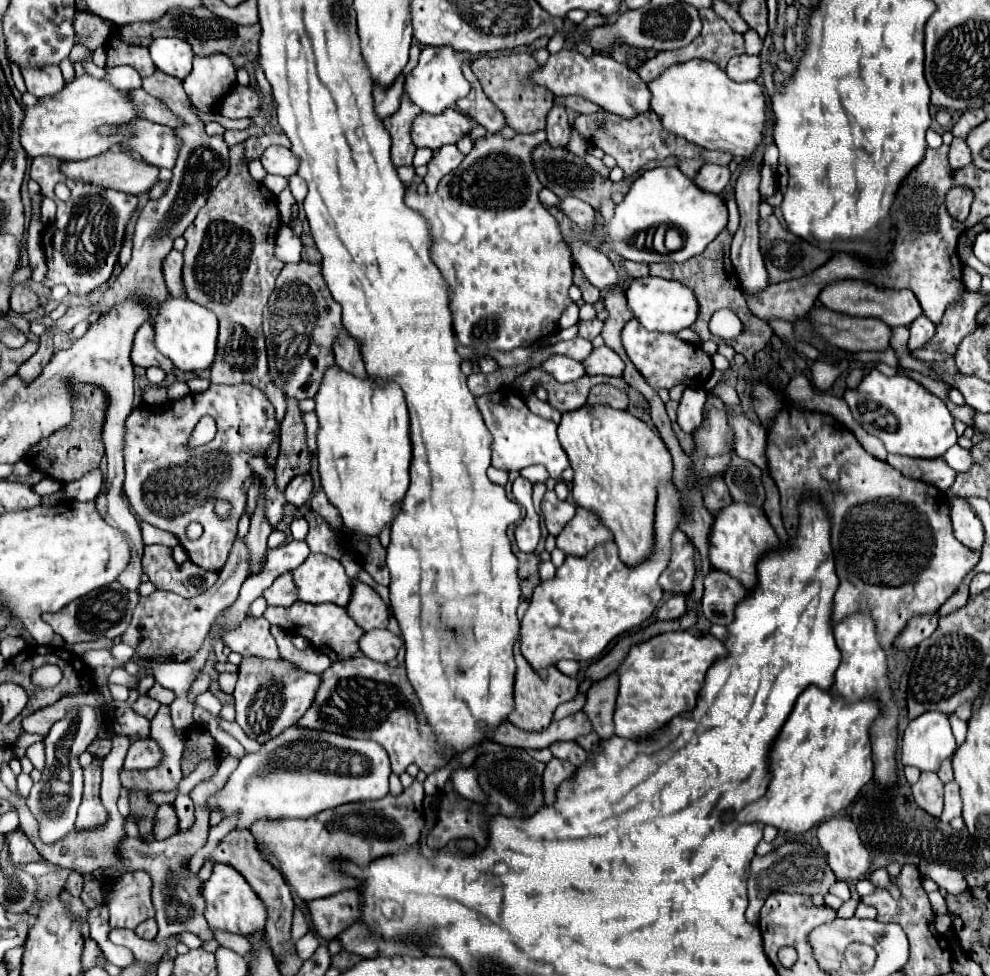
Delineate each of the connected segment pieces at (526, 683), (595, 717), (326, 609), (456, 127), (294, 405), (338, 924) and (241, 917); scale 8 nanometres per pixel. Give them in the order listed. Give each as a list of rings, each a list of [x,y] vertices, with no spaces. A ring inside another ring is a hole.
[[[521,641],[515,643],[515,663],[517,663],[517,673],[515,673],[515,709],[511,711],[509,721],[515,727],[525,729],[525,731],[541,731],[541,729],[545,729],[551,723],[555,709],[561,703],[571,701],[577,695],[579,681],[573,679],[573,677],[567,677],[567,675],[559,673],[557,667],[553,667],[553,665],[547,667],[547,679],[541,679],[541,675],[537,675],[537,671],[521,655],[519,645],[521,645]]]
[[[609,675],[591,685],[587,691],[587,701],[583,713],[589,717],[593,731],[601,739],[609,739],[613,735],[613,711],[617,699],[617,675]]]
[[[295,601],[291,607],[267,607],[265,615],[263,615],[271,625],[277,625],[285,631],[293,631],[297,635],[303,635],[305,639],[311,641],[311,645],[315,649],[319,649],[321,653],[329,655],[331,661],[337,659],[351,659],[353,655],[357,655],[359,647],[357,641],[363,635],[361,627],[357,627],[353,623],[353,619],[349,619],[345,607],[333,605],[333,603],[325,603],[325,605],[311,605],[311,603],[303,603],[303,601]]]
[[[447,109],[441,115],[425,115],[425,113],[421,113],[421,115],[415,117],[413,127],[411,127],[411,139],[413,139],[415,147],[417,149],[427,147],[431,151],[441,149],[447,143],[457,143],[457,139],[461,139],[461,135],[467,135],[467,133],[469,133],[469,117],[461,115],[455,109]]]
[[[287,399],[287,413],[281,423],[281,455],[275,465],[277,487],[283,491],[295,475],[309,471],[309,463],[311,455],[307,447],[303,411],[299,409],[297,399]]]
[[[345,889],[331,897],[309,901],[307,907],[315,933],[327,941],[335,939],[345,931],[345,927],[359,919],[359,905],[361,901],[355,889]]]
[[[217,863],[213,867],[209,881],[203,883],[201,895],[205,899],[205,919],[211,929],[223,929],[247,937],[253,931],[265,927],[267,915],[265,915],[265,907],[261,907],[261,899],[257,899],[257,893],[249,887],[249,883],[245,883],[239,871],[233,871],[233,867],[225,867],[223,863]]]

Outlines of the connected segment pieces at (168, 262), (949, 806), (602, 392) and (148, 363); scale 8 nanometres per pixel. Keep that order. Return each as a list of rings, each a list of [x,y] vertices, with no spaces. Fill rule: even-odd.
[[[175,249],[163,261],[163,277],[173,297],[185,297],[185,291],[181,291],[183,263],[182,252]]]
[[[955,781],[945,783],[945,809],[943,809],[943,813],[941,813],[939,819],[943,823],[949,823],[951,819],[955,819],[955,817],[961,815],[961,809],[963,809],[963,801],[961,801],[957,783]]]
[[[595,385],[589,393],[589,401],[587,405],[609,405],[609,407],[619,407],[619,409],[625,409],[625,401],[627,401],[627,395],[617,391],[615,387],[609,387],[609,385]]]
[[[145,321],[135,333],[131,361],[139,367],[161,367],[165,373],[173,369],[173,363],[153,347],[153,327],[149,321]]]

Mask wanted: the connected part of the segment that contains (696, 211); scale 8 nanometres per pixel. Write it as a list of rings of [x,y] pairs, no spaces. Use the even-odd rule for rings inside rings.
[[[655,167],[639,175],[627,195],[623,197],[621,203],[615,205],[615,215],[611,219],[603,219],[593,227],[591,239],[597,239],[609,247],[611,253],[621,255],[623,259],[631,261],[641,261],[641,263],[657,263],[657,261],[675,261],[683,263],[699,253],[705,251],[705,247],[725,229],[727,225],[727,207],[721,197],[715,197],[711,193],[705,193],[695,187],[695,183],[683,175],[677,167]],[[659,225],[669,225],[669,227],[679,227],[683,235],[683,247],[659,255],[653,249],[637,249],[631,241],[633,235],[655,229]]]

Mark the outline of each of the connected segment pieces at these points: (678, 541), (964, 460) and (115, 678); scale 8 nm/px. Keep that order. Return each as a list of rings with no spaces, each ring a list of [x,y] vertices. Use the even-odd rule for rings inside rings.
[[[679,529],[673,531],[671,537],[671,559],[663,575],[659,577],[659,585],[665,593],[683,593],[689,595],[693,591],[693,545]]]
[[[953,445],[943,459],[949,463],[949,467],[953,467],[955,471],[969,471],[973,467],[973,455],[969,449],[963,449],[961,445]]]
[[[123,667],[121,669],[113,669],[113,673],[109,675],[109,679],[107,679],[107,685],[125,685],[125,687],[137,687],[137,681],[139,679],[135,679],[135,677],[131,677]]]

